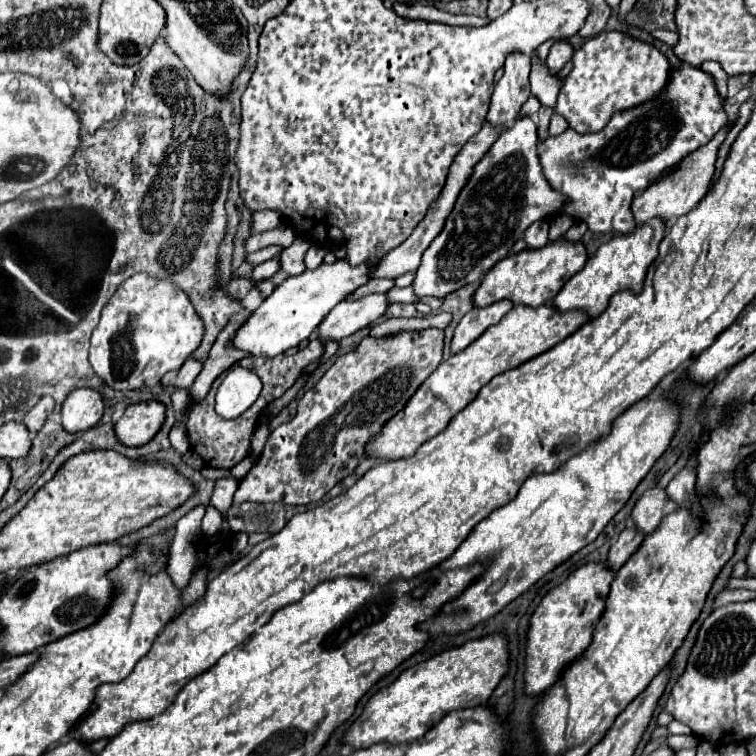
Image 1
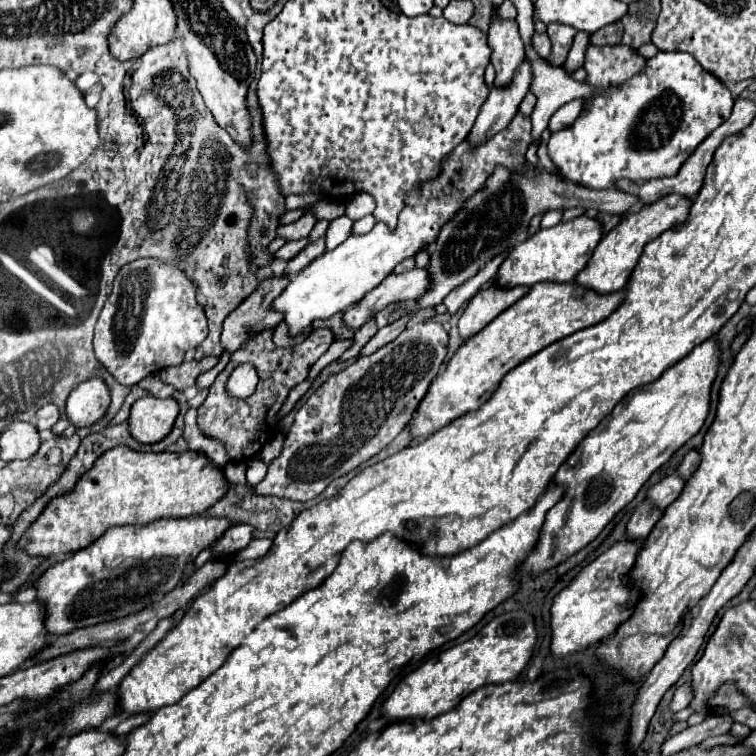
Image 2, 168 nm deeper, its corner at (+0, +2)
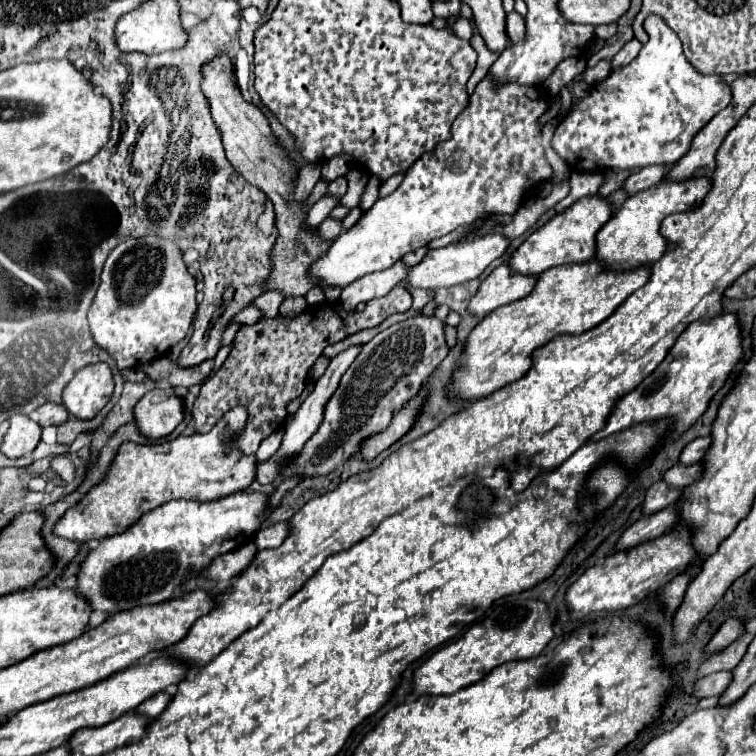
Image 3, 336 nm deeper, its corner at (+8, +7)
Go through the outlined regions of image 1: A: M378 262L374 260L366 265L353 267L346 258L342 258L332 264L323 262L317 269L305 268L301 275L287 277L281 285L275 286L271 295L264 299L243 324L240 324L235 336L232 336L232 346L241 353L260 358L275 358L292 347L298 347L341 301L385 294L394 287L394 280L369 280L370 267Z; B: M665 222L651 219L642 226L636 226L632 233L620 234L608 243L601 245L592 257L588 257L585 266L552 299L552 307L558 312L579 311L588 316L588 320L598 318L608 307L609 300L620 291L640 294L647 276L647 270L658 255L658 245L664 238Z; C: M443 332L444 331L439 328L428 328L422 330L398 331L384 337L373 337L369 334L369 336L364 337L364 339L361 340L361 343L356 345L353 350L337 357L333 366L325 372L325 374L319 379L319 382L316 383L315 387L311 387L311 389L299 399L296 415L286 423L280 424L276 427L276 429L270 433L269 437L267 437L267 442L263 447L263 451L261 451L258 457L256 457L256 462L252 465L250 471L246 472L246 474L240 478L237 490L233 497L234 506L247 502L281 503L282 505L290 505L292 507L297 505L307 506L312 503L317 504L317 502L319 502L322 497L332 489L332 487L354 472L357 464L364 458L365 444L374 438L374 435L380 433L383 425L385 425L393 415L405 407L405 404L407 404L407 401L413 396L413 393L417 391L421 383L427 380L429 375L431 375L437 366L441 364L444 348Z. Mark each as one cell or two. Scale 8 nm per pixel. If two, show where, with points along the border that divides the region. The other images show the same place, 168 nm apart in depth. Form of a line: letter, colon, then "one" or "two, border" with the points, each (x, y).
A: two, border (368, 279), (351, 292), (346, 299)
B: one
C: one

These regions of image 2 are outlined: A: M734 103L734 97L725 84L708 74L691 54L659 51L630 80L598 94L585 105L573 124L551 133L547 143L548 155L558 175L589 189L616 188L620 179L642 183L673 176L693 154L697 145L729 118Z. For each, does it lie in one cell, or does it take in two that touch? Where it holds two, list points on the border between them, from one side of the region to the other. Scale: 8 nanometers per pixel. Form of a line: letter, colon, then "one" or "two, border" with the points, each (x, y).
A: one

